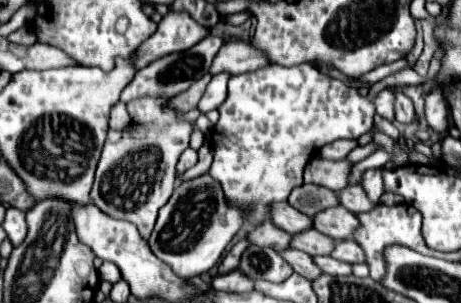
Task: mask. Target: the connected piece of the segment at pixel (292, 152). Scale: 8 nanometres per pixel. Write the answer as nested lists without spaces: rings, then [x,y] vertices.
[[[311,63],[293,67],[267,65],[265,69],[253,73],[233,75],[229,79],[227,99],[219,107],[221,117],[211,131],[211,147],[215,157],[209,175],[221,183],[223,193],[231,205],[239,205],[251,213],[247,221],[251,227],[255,227],[261,221],[269,219],[269,207],[273,201],[287,201],[291,189],[303,183],[303,169],[309,163],[313,151],[319,151],[323,145],[337,139],[359,139],[373,127],[373,97],[381,89],[395,83],[417,85],[419,81],[421,77],[413,69],[401,69],[375,83],[367,95],[359,95],[357,89],[327,75]]]

